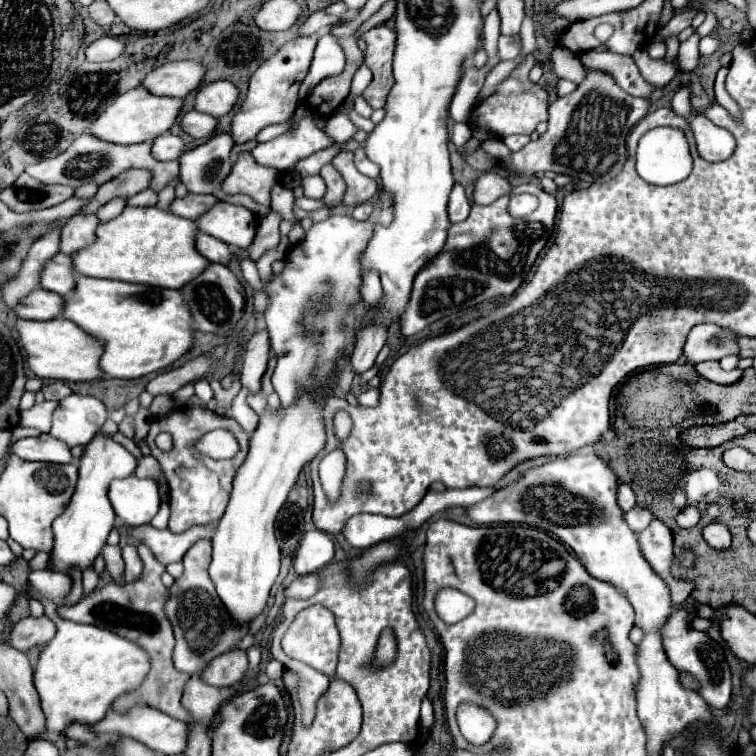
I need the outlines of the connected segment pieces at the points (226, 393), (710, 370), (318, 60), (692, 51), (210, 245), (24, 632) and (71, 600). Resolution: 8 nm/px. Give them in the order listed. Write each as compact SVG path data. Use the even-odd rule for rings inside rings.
M234 378L234 382L232 382L232 386L228 388L228 390L224 390L222 386L220 386L220 382L212 382L210 384L212 386L212 390L214 390L214 398L218 400L218 414L226 414L226 410L230 408L230 404L232 404L232 400L234 400L234 396L240 392L240 380L238 378Z
M700 362L700 364L696 364L696 370L698 370L698 374L702 374L704 378L708 378L716 384L734 384L734 382L738 382L738 378L742 378L742 372L744 372L740 368L726 372L720 368L718 362Z
M324 34L318 40L310 72L300 86L300 98L306 100L306 94L310 94L310 90L314 90L314 86L324 78L342 74L344 66L346 66L346 56L342 56L342 46L338 38L334 34Z
M692 34L686 42L680 44L680 52L678 52L678 66L682 72L692 72L698 66L700 60L700 52L698 52L698 34Z
M198 234L198 252L206 256L210 262L220 262L220 264L228 264L232 258L230 246L208 234Z
M26 616L18 624L12 626L8 640L12 640L10 644L14 648L26 652L28 648L38 646L38 644L44 646L46 642L54 638L54 634L56 634L56 626L48 616L40 616L40 618Z
M78 568L72 570L73 586L63 605L74 605L83 597L82 572Z

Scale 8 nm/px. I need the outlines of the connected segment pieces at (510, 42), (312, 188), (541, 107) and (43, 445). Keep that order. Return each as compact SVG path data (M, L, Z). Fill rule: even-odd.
M500 36L498 40L498 58L500 60L514 60L520 54L520 38Z
M304 176L302 178L302 190L306 198L322 198L326 192L326 184L320 176Z
M530 56L526 62L522 62L500 86L494 96L478 104L470 116L472 126L488 126L494 136L510 136L510 134L532 134L536 126L544 120L548 120L548 92L542 90L538 84L532 84L528 80L528 72L536 60Z
M50 434L18 440L12 446L12 454L20 456L22 460L40 460L40 462L56 462L56 464L70 464L74 460L70 448L64 442L58 442Z

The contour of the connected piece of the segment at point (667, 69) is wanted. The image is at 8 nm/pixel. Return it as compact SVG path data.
M638 48L634 52L634 62L638 64L642 76L648 80L648 82L654 82L656 86L664 88L674 76L676 76L676 66L674 66L674 60L666 60L666 58L650 58L646 48Z

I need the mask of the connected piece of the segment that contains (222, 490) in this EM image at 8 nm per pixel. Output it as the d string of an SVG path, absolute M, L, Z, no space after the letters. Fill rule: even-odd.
M178 408L174 412L170 412L168 416L160 416L160 418L152 418L150 420L150 432L146 438L152 456L158 460L168 486L170 486L170 530L180 534L184 530L188 530L194 524L216 524L230 500L230 490L232 490L232 480L234 474L238 470L238 466L242 466L242 462L246 460L248 448L250 448L250 434L234 420L228 416L218 416L210 410L204 408ZM214 428L228 428L234 432L234 436L240 442L240 452L230 458L230 460L212 460L208 456L202 456L194 444L206 434L206 432L214 430ZM160 432L168 432L174 440L174 448L170 452L160 452L154 444L156 434Z

